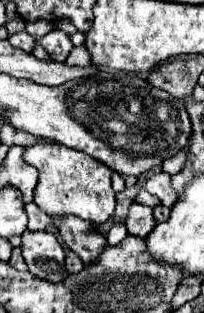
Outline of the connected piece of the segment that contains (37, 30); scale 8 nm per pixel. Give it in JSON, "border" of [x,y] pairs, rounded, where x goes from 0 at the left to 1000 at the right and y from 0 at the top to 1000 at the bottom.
{"border":[[[201,61],[201,67],[162,67],[162,73],[132,73],[132,105],[162,112],[172,131],[191,131],[191,125],[201,125],[211,112],[230,112],[250,93],[260,93],[260,73],[250,73],[250,67],[221,67],[221,61]]]}

